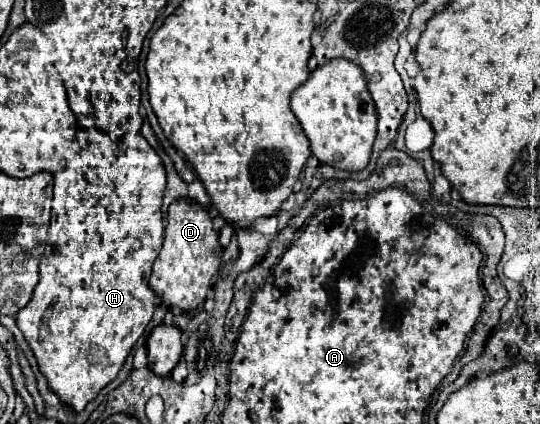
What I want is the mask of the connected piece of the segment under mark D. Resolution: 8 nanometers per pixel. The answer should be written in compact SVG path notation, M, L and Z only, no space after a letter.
M179 199L169 205L165 241L159 257L153 263L149 287L153 293L157 293L165 307L177 307L183 313L191 313L203 305L213 275L221 265L221 253L223 249L219 245L219 235L213 229L207 209L189 199Z

